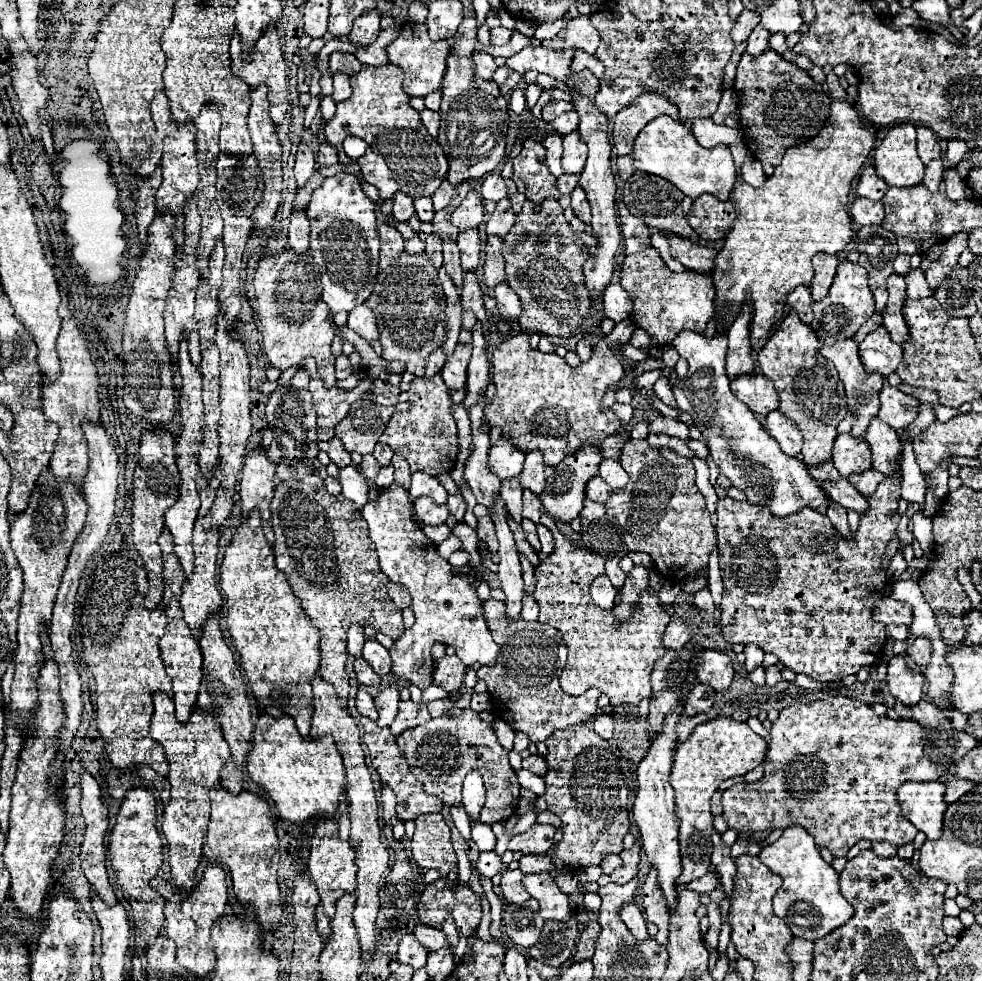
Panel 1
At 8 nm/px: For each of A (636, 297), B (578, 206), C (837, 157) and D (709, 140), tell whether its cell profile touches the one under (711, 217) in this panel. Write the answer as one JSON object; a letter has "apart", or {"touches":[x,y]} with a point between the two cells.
{"A":"apart","B":"apart","C":{"touches":[735,217]},"D":"apart"}

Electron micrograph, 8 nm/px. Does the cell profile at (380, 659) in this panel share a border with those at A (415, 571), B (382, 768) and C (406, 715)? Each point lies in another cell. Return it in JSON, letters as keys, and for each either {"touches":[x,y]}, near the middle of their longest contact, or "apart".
{"A":{"touches":[390,660]},"B":"apart","C":"apart"}

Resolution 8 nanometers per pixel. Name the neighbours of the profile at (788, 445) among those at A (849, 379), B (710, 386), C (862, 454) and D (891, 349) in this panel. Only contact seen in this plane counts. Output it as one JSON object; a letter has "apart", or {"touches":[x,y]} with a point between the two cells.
{"A":"apart","B":{"touches":[777,443]},"C":"apart","D":"apart"}

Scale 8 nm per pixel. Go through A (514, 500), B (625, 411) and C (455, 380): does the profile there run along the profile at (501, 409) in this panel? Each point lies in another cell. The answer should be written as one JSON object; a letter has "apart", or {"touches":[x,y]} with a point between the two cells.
{"A":"apart","B":{"touches":[617,418]},"C":"apart"}

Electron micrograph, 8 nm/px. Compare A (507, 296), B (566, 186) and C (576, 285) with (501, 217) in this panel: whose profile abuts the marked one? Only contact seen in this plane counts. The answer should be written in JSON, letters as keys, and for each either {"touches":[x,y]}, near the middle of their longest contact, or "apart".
{"A":"apart","B":"apart","C":{"touches":[512,226]}}

